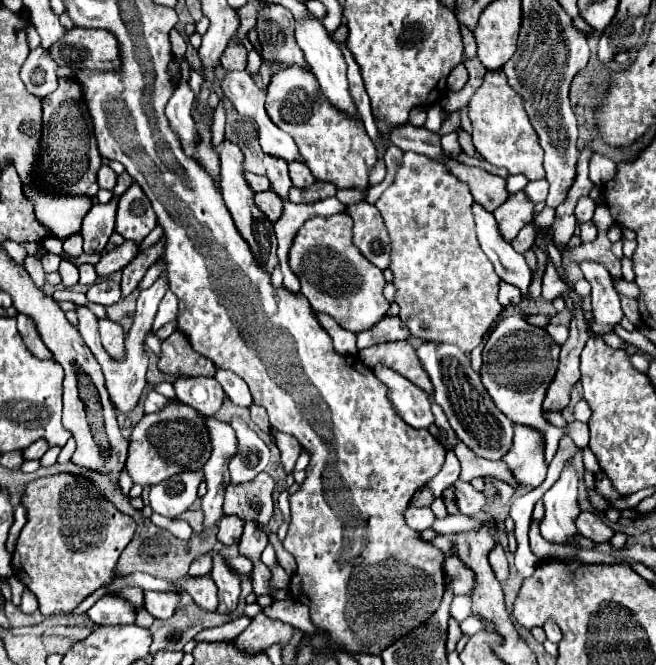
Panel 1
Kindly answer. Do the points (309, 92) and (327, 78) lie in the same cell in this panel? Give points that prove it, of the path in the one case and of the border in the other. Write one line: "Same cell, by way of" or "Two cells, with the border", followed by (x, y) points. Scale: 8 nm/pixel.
Two cells, with the border (307, 67), (316, 76), (317, 85), (319, 85), (321, 93), (338, 110), (341, 110), (346, 116), (358, 117)

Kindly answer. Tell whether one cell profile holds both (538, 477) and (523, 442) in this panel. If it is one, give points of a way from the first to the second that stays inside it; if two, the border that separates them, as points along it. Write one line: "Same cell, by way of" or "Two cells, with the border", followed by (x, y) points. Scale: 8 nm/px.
Same cell, by way of (529, 460)

